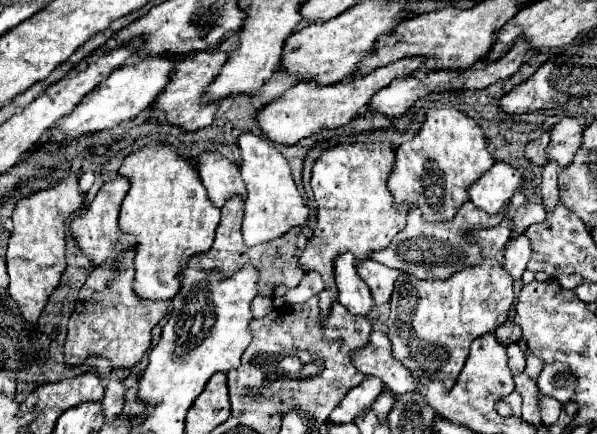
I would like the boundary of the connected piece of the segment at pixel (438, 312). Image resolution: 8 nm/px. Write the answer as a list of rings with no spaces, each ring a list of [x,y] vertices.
[[[510,218],[500,226],[488,230],[474,230],[468,236],[482,248],[484,262],[480,268],[466,268],[450,280],[424,280],[414,282],[412,276],[402,276],[390,300],[392,312],[388,318],[388,338],[394,346],[394,356],[412,370],[418,380],[438,380],[452,388],[470,352],[470,344],[496,330],[514,302],[512,280],[506,276],[500,252],[510,240]]]

